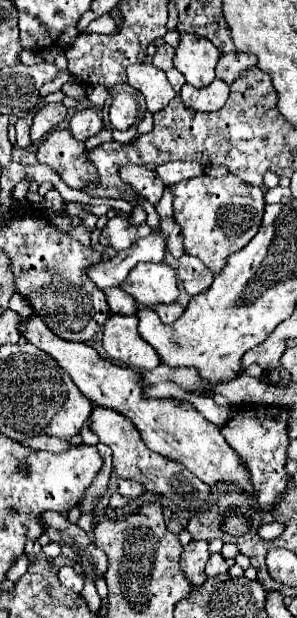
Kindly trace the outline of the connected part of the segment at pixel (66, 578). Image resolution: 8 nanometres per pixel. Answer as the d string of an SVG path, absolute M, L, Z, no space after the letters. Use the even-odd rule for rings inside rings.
M62 566L60 572L58 572L58 580L60 580L66 588L70 588L70 590L74 590L74 592L82 592L82 588L84 588L84 578L78 576L72 566Z

